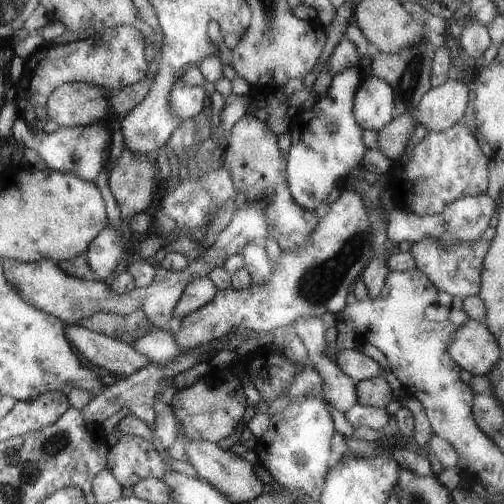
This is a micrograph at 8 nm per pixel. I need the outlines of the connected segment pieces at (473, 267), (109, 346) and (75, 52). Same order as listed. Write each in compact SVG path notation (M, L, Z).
M427 237L427 240L414 242L408 251L411 253L416 269L423 273L438 291L463 298L475 296L479 292L481 260L485 250L487 250L487 242L481 240L481 237L474 242L457 243L454 247L447 248L447 251L433 244L431 237Z
M64 324L63 332L75 351L85 356L95 367L105 368L118 378L129 376L148 363L145 356L135 352L131 345L113 337L80 325Z
M122 24L95 33L87 39L76 39L65 44L45 43L23 59L23 71L14 87L14 108L17 117L31 128L49 130L45 102L48 96L65 83L84 82L101 87L107 94L145 77L147 62L143 57L143 35L130 24Z

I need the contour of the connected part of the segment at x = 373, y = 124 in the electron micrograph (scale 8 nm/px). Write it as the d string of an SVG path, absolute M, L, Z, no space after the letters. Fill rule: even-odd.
M365 74L353 97L352 115L364 131L378 131L394 117L394 92L383 79Z

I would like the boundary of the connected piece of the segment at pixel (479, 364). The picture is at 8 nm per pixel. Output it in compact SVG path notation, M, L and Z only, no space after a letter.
M465 320L447 345L447 354L460 370L475 376L487 374L499 360L499 348L487 328L475 320Z

